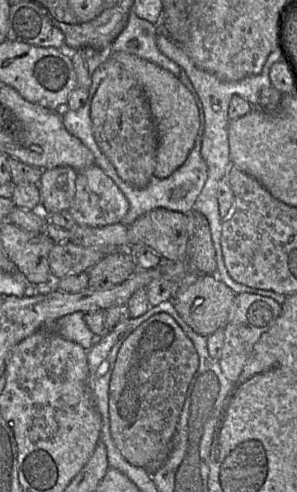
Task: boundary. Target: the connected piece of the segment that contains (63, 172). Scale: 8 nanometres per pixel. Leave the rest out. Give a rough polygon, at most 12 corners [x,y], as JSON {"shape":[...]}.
{"shape":[[69,166],[43,169],[40,209],[68,210],[78,172]]}

